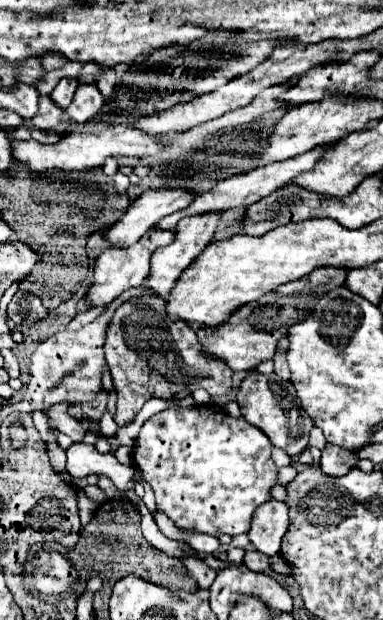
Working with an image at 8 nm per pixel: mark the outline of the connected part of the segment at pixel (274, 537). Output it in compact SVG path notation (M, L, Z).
M270 500L254 512L248 538L258 552L274 556L280 550L280 542L288 524L288 504Z

